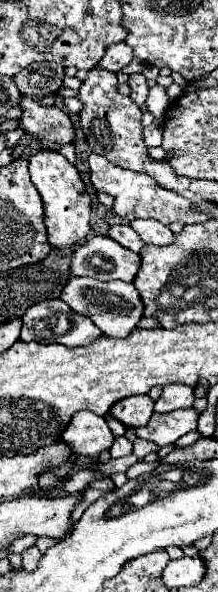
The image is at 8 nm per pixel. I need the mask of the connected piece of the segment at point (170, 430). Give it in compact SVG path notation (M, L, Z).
M187 408L187 410L173 410L167 414L153 414L147 426L137 428L137 436L151 440L159 446L167 446L173 444L177 438L181 438L183 434L191 432L197 428L197 418L199 412L195 408Z

